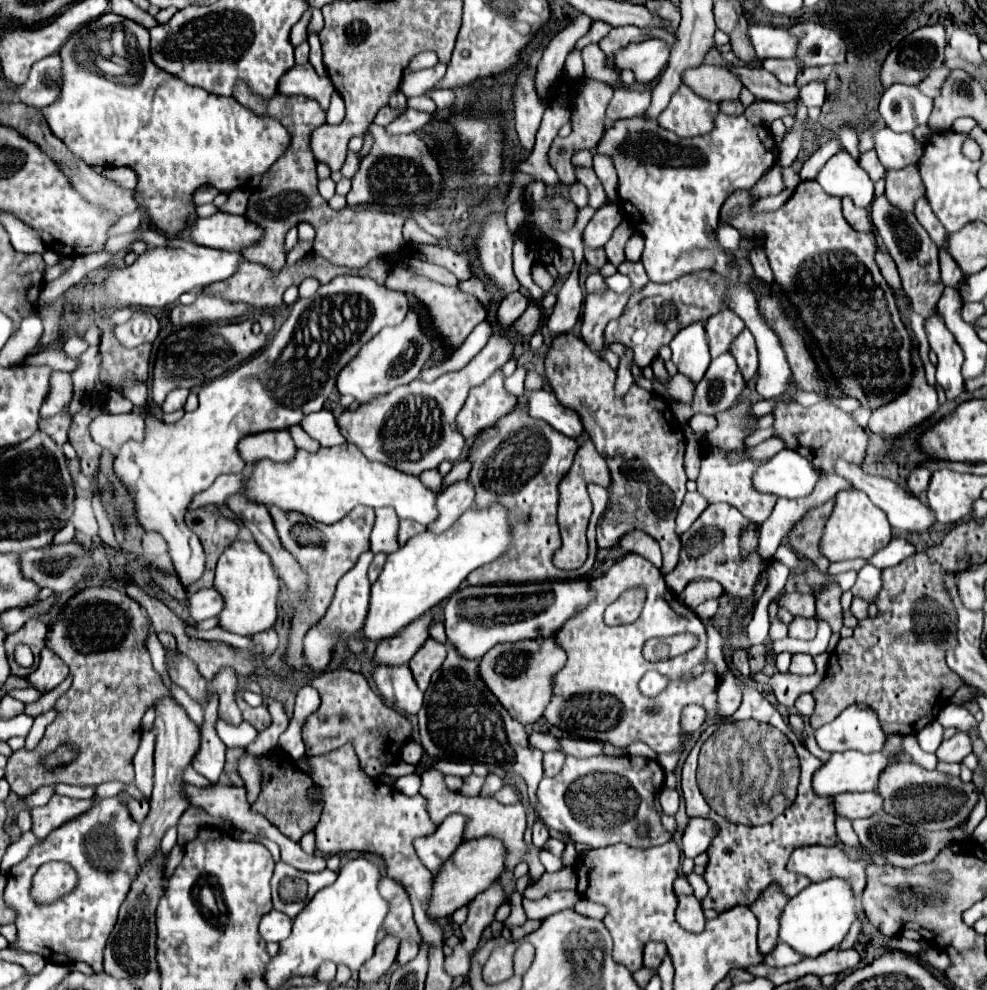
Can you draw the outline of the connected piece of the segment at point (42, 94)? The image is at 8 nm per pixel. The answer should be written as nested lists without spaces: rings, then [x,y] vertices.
[[[53,54],[33,64],[29,80],[19,90],[19,100],[29,106],[49,106],[53,104],[61,94],[63,84],[63,68],[61,68],[61,56]]]

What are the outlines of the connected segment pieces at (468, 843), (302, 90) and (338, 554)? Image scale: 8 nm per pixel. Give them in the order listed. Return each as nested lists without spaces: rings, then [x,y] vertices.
[[[493,836],[465,840],[457,848],[455,856],[451,856],[451,860],[447,860],[447,864],[443,866],[443,872],[439,872],[439,876],[435,878],[435,892],[431,898],[431,916],[435,916],[435,918],[451,916],[457,908],[467,906],[477,894],[487,890],[493,882],[497,882],[501,878],[503,872],[507,872],[505,858],[507,858],[505,844]]]
[[[307,62],[301,66],[293,66],[283,80],[279,80],[279,94],[285,96],[307,96],[313,98],[321,104],[323,110],[329,108],[329,100],[333,94],[333,84],[331,80],[327,80],[327,76],[319,76],[315,72],[315,68]]]
[[[271,506],[269,512],[271,512],[275,528],[279,532],[279,540],[283,540],[283,546],[299,560],[301,568],[311,578],[311,596],[313,598],[311,598],[309,604],[303,604],[303,606],[297,608],[293,628],[291,628],[291,634],[289,634],[287,662],[293,668],[299,670],[301,662],[303,662],[301,660],[303,636],[319,620],[319,616],[323,616],[327,612],[327,608],[329,608],[329,604],[335,596],[335,586],[337,586],[339,578],[355,566],[357,558],[363,552],[369,550],[369,534],[371,534],[371,528],[373,528],[373,522],[375,522],[375,512],[373,512],[373,508],[359,506],[355,512],[349,512],[349,516],[345,516],[345,520],[341,520],[339,524],[331,524],[331,526],[309,520],[303,514],[291,516],[289,512],[285,512],[277,506]]]

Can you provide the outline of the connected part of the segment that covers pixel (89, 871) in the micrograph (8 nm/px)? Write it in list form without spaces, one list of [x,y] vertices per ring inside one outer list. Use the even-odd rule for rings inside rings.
[[[95,796],[89,810],[53,830],[27,860],[15,864],[7,874],[5,904],[15,910],[17,940],[9,946],[21,952],[35,952],[53,964],[87,962],[95,972],[103,970],[103,948],[115,926],[119,906],[123,904],[131,882],[141,864],[137,858],[139,824],[133,820],[127,802],[119,796]],[[49,860],[61,860],[75,868],[79,876],[77,890],[51,904],[37,904],[31,896],[31,880],[37,868]]]

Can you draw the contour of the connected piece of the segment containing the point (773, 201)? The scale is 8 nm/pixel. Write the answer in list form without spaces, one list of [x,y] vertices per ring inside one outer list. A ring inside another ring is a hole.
[[[783,190],[781,194],[777,194],[777,196],[769,196],[769,198],[759,198],[757,202],[755,202],[755,212],[765,212],[765,210],[775,210],[775,208],[779,208],[785,200],[789,200],[789,196],[791,196],[791,190]]]

